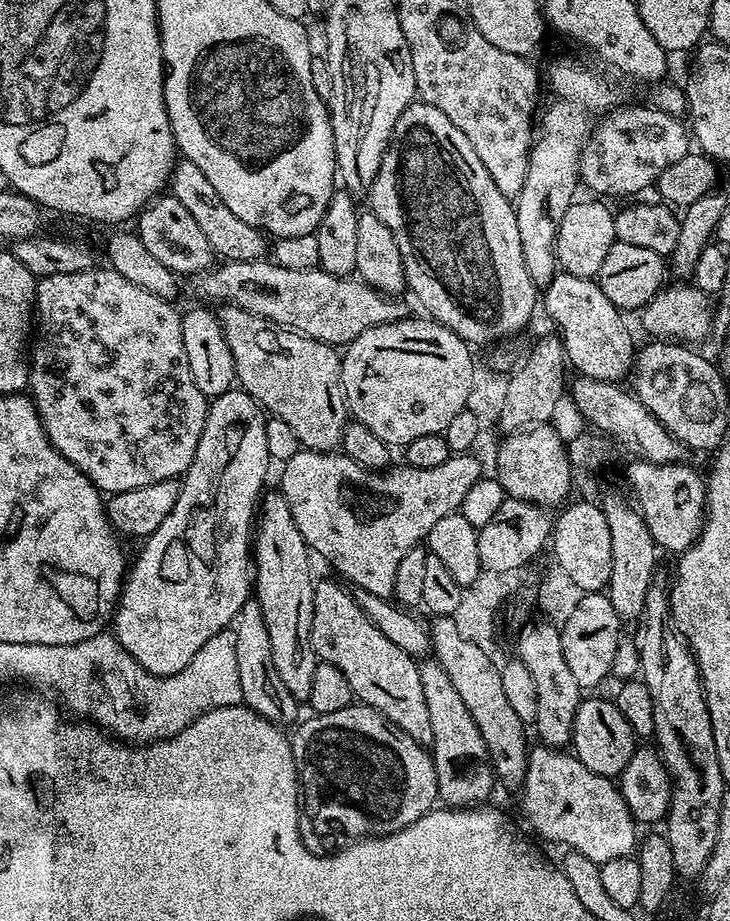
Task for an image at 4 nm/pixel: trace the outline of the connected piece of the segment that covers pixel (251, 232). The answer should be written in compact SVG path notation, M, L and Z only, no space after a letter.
M181 159L172 170L170 181L170 194L186 206L187 212L194 217L194 222L198 222L202 234L206 234L206 242L210 242L213 253L225 261L237 260L238 262L250 262L251 260L265 259L269 251L270 244L265 233L259 228L250 226L250 222L242 222L234 213L226 207L226 202L218 198L218 190L210 186L210 178L194 166L194 162Z

